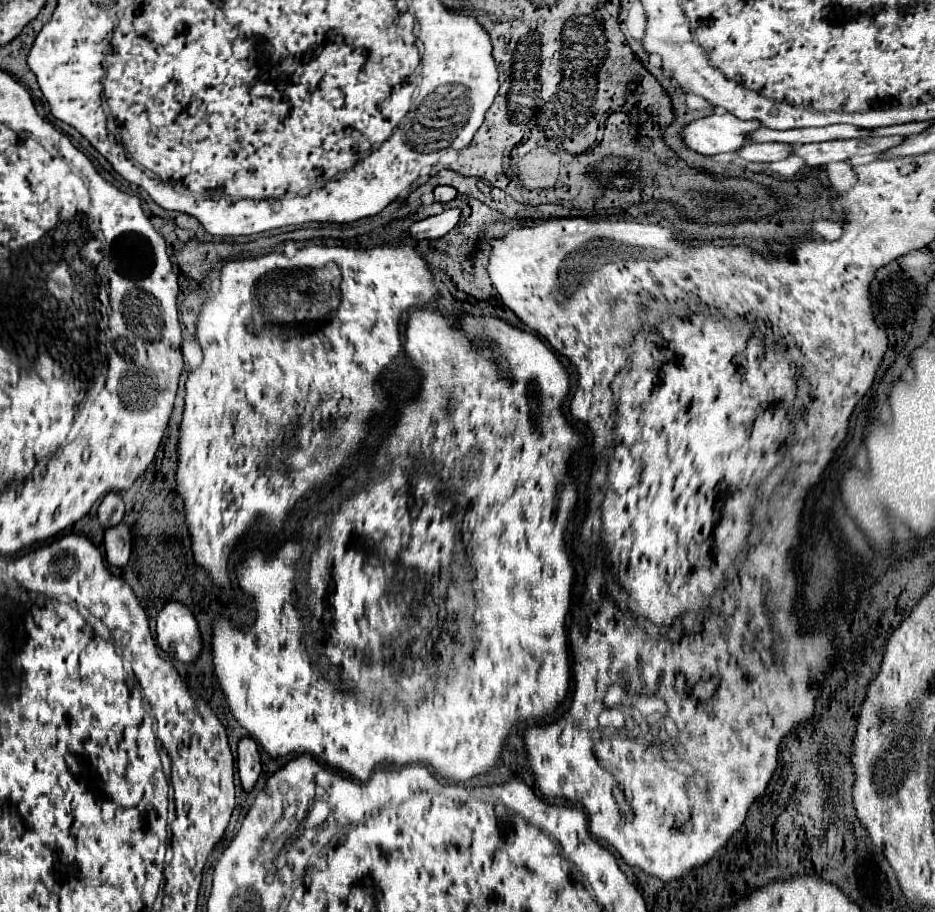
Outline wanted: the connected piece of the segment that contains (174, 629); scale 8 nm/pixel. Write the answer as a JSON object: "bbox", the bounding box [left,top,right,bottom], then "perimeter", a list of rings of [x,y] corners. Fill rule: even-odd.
{"bbox":[156,603,202,661],"perimeter":[[[166,603],[156,617],[158,645],[180,661],[194,661],[202,649],[198,623],[182,603]]]}

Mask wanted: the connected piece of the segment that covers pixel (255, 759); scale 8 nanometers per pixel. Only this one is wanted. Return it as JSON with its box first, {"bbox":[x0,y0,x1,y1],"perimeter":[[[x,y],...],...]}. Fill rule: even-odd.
{"bbox":[236,737,260,793],"perimeter":[[[250,737],[240,739],[236,763],[238,763],[238,775],[242,781],[242,787],[246,793],[250,793],[260,777],[260,753],[254,739]]]}

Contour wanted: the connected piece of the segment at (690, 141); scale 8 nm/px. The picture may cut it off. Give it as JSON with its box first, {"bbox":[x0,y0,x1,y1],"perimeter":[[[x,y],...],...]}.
{"bbox":[682,113,762,155],"perimeter":[[[714,113],[710,117],[690,123],[682,137],[686,145],[702,155],[718,155],[726,151],[738,151],[750,143],[750,133],[760,129],[762,123],[742,121],[730,113]]]}

